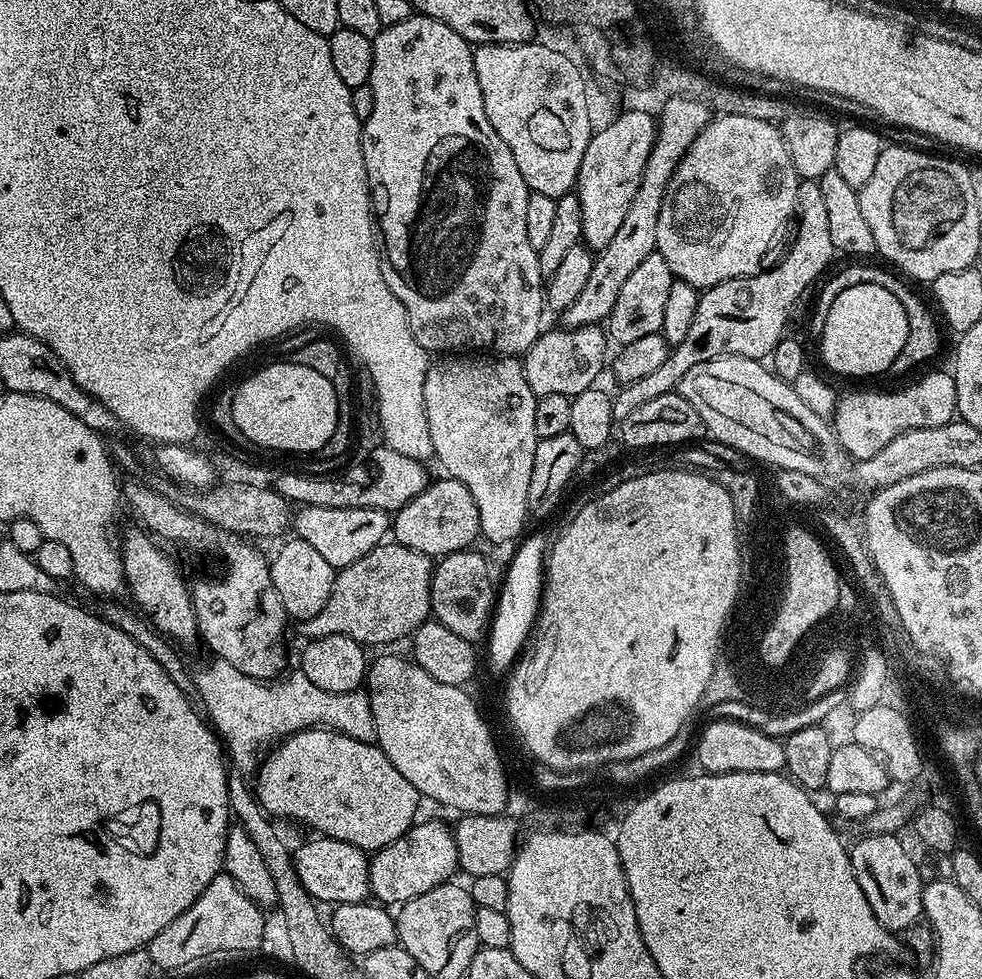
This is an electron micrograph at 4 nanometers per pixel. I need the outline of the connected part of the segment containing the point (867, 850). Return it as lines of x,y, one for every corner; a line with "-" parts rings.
874,832
861,837
861,840
850,848
854,878
858,878
858,886
862,886
862,894
866,894
866,902
870,902
870,910
874,910
874,918
878,918
880,925
893,934
907,933
917,923
915,920
919,921
924,914
922,894
925,877
920,877
920,868
916,865
915,858
908,853
908,848
899,840
899,835

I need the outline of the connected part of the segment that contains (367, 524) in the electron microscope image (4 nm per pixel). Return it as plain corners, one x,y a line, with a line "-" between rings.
304,506
295,513
294,532
299,539
310,542
310,546
314,546
314,550
318,550
332,568
339,570
385,543
390,532
390,516
377,508

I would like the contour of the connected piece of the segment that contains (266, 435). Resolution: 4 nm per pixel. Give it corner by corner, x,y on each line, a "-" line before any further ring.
291,362
268,364
265,368
258,369
253,376
246,377
240,385
236,384
234,389
234,422
260,450
273,448
276,452
314,454
320,447
325,446
338,426
341,397
337,396
330,378
322,378
322,374
318,374
318,370
310,370
310,366
298,366

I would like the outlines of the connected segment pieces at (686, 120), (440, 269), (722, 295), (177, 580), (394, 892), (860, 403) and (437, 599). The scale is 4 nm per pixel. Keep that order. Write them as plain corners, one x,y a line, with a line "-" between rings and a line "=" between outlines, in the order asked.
669,96
663,102
664,109
658,112
656,141
650,150
650,158
646,158
646,170
642,170
638,194
634,194
634,202
630,202
630,210
626,210
626,218
622,227
614,233
614,238
610,238
610,242
606,242
606,246
595,253
590,278
586,281
582,294
578,294
577,300
562,314
565,329
591,324
603,325
610,310
614,310
614,302
618,302
618,293
622,291
626,278
630,278
630,273
656,251
658,214
664,195
668,192
668,184
686,150
694,142
694,138
698,138
698,134
710,119
709,108
697,100
685,96
=
413,14
410,18
406,18
406,22
398,22
398,26
381,28
380,33
372,40
372,49
374,50
374,66
370,70
368,85
374,90
374,111
370,114
370,118
366,118
362,122
360,141
362,142
362,158
368,175
368,191
372,193
374,220
378,225
379,239
382,241
380,269
386,278
386,286
390,286
394,298
398,298
398,302
402,302
402,306
406,306
406,318
410,322
410,330
414,334
418,346
422,346
429,354
495,354
497,357
523,357
525,350
540,337
542,331
540,323
544,320
544,312
546,313
546,278
540,273
539,251
534,246
530,246
530,237
526,234
526,202
529,190
522,178
522,170
518,170
518,166
514,162
514,154
510,154
510,146
506,146
506,142
502,142
502,138
498,138
494,126
490,126
490,118
486,118
486,102
482,98
482,86
478,86
478,74
474,74
473,45
469,44
466,38
462,38
462,34
450,30
450,26
446,26
446,22
438,22
429,16
=
801,179
796,202
800,225
796,228
796,237
793,238
788,253
773,268
765,267
755,276
739,276
713,288
703,289
699,293
694,320
690,330
687,331
686,338
669,351
666,362
662,362
662,366
658,366
658,370
653,370
649,376
638,378
638,382
623,385
619,389
620,393
612,396
613,421
619,422
630,418
630,414
634,414
638,406
646,406
646,402
651,402
654,398
662,398
662,394
673,391
682,382
682,377
694,366
698,366
698,362
710,362
719,356
745,356
751,360
763,361
764,356
770,355
779,346
780,339
784,336
784,327
792,316
792,307
799,302
800,295
827,270
828,263
831,262
832,256
834,257
834,249
830,242
830,225
819,180
=
132,532
122,540
124,583
127,591
132,591
131,603
161,636
180,646
195,641
198,633
189,581
184,581
179,566
159,548
161,545
151,535
140,532
=
423,820
413,824
410,831
402,834
402,838
380,848
371,857
368,866
371,895
381,905
405,904
418,894
426,894
426,890
434,890
434,886
449,883
455,877
452,875
457,875
460,855
455,831
440,820
=
951,371
928,372
921,380
913,382
909,388
900,388
897,392
852,392
849,396
841,395
836,401
834,431
836,440
845,453
849,452
853,461
859,462
874,458
882,446
894,442
906,430
933,428
949,424
957,415
956,411
956,378
=
477,550
455,552
441,556
432,569
431,615
446,630
454,630
458,638
479,645
490,631
490,621
494,615
494,605
498,599
497,589
492,589
492,576
488,573
488,560

